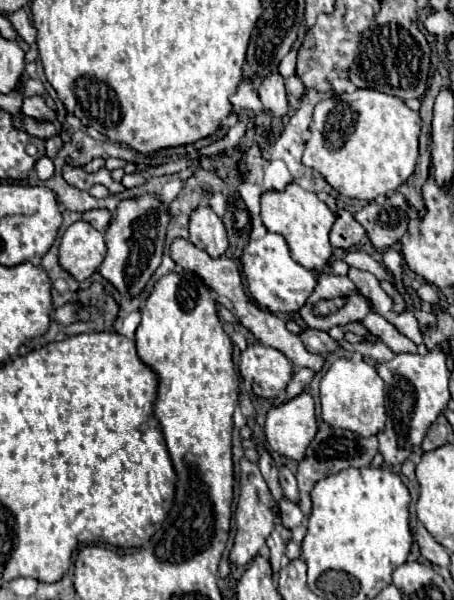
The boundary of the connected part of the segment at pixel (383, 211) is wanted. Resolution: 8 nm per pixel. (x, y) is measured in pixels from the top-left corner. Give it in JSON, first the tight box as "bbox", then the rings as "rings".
{"bbox":[353,192,409,248],"rings":[[[401,192],[369,202],[353,214],[353,218],[367,230],[375,248],[391,248],[407,232],[409,206]]]}

